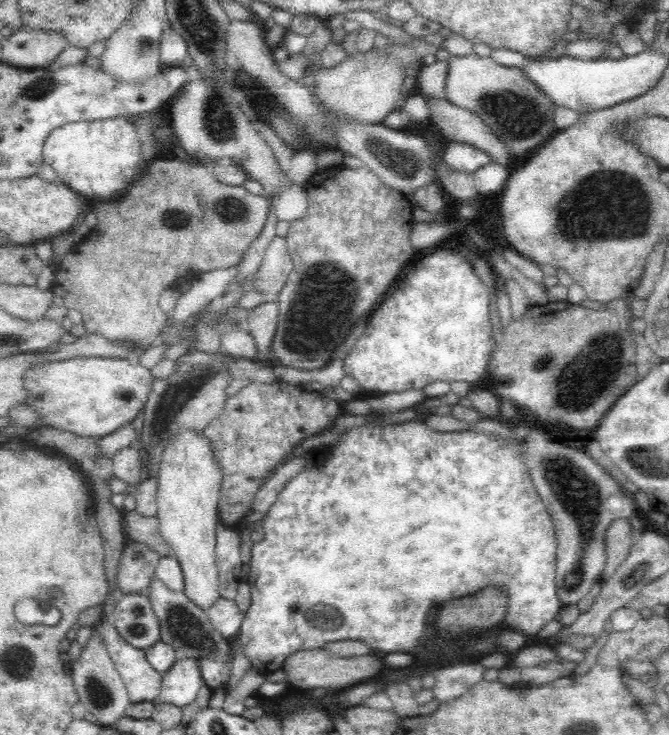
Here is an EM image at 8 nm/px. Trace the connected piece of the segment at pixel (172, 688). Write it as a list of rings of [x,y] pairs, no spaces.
[[[176,659],[162,674],[160,696],[163,703],[184,708],[196,700],[202,685],[204,682],[197,659]]]

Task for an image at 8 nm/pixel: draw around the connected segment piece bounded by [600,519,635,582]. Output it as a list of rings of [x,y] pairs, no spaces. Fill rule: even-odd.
[[[616,519],[610,523],[605,532],[605,555],[604,565],[600,580],[610,578],[630,552],[635,538],[628,519]]]

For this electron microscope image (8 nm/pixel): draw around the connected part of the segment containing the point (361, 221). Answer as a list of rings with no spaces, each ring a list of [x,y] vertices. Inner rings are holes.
[[[343,163],[322,168],[312,173],[310,179],[305,183],[306,195],[308,195],[307,212],[300,219],[290,222],[288,235],[285,237],[287,250],[294,261],[293,270],[284,288],[280,290],[277,296],[278,322],[274,335],[274,344],[272,344],[272,353],[276,357],[276,362],[292,368],[310,370],[326,366],[331,360],[331,355],[336,348],[345,342],[352,326],[360,316],[372,312],[384,300],[385,292],[390,290],[394,280],[398,279],[400,272],[406,268],[408,260],[417,252],[412,243],[410,243],[410,233],[412,233],[412,224],[414,224],[412,206],[408,203],[405,194],[386,186],[368,167],[363,165],[359,168],[351,168]]]

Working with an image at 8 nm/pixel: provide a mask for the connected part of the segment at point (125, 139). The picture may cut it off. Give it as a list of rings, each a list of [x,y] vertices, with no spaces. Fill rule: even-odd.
[[[114,117],[104,120],[82,120],[54,128],[42,146],[43,161],[50,164],[59,182],[68,185],[74,192],[90,201],[112,199],[120,195],[134,181],[136,166],[144,162],[140,155],[140,141],[136,129],[127,117]]]

